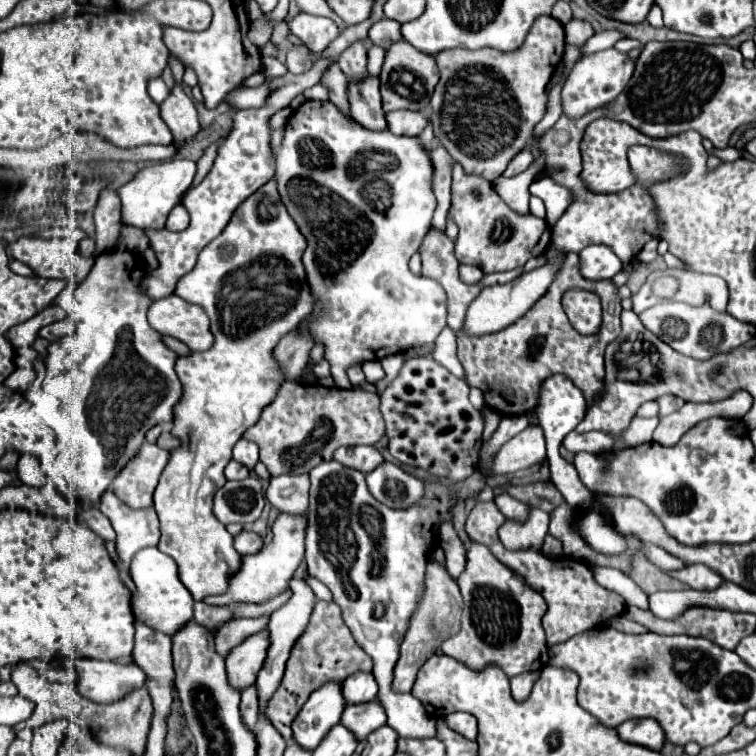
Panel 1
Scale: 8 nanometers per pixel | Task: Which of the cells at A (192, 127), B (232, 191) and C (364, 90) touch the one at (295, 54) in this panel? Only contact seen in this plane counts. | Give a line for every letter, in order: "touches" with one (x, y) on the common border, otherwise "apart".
A: apart
B: touches (300, 73)
C: apart

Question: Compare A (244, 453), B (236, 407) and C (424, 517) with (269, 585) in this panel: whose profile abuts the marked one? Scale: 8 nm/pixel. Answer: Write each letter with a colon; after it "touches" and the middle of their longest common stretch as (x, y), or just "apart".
A: apart
B: touches (228, 582)
C: touches (304, 537)

